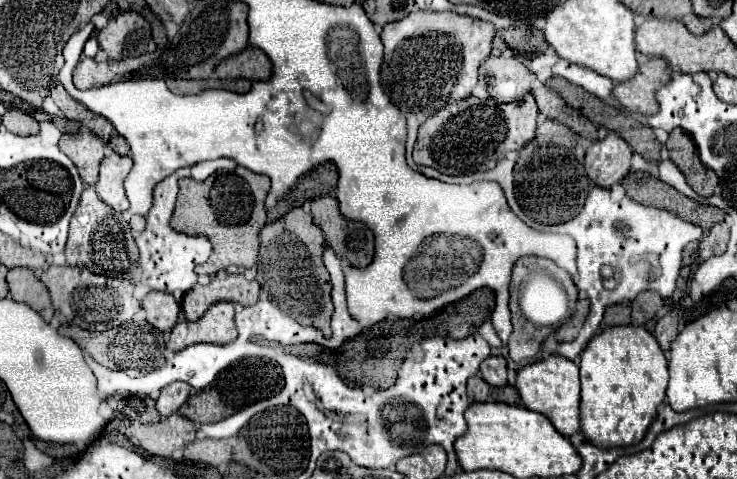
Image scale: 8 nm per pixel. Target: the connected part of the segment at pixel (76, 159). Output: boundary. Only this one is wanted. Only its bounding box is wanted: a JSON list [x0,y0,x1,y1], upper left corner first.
[60,130,106,186]

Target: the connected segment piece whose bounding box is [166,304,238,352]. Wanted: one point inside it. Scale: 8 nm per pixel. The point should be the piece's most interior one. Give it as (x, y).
(216, 326)

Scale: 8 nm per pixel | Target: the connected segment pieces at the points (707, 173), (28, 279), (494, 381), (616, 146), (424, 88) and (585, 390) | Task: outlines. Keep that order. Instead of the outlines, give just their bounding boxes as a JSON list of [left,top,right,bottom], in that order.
[[666,128,718,198],[8,268,54,322],[480,356,508,386],[584,132,630,188],[382,12,494,114],[580,326,668,448]]

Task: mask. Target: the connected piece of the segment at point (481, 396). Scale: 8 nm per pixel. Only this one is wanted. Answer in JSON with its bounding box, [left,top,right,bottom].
[468,376,490,402]

